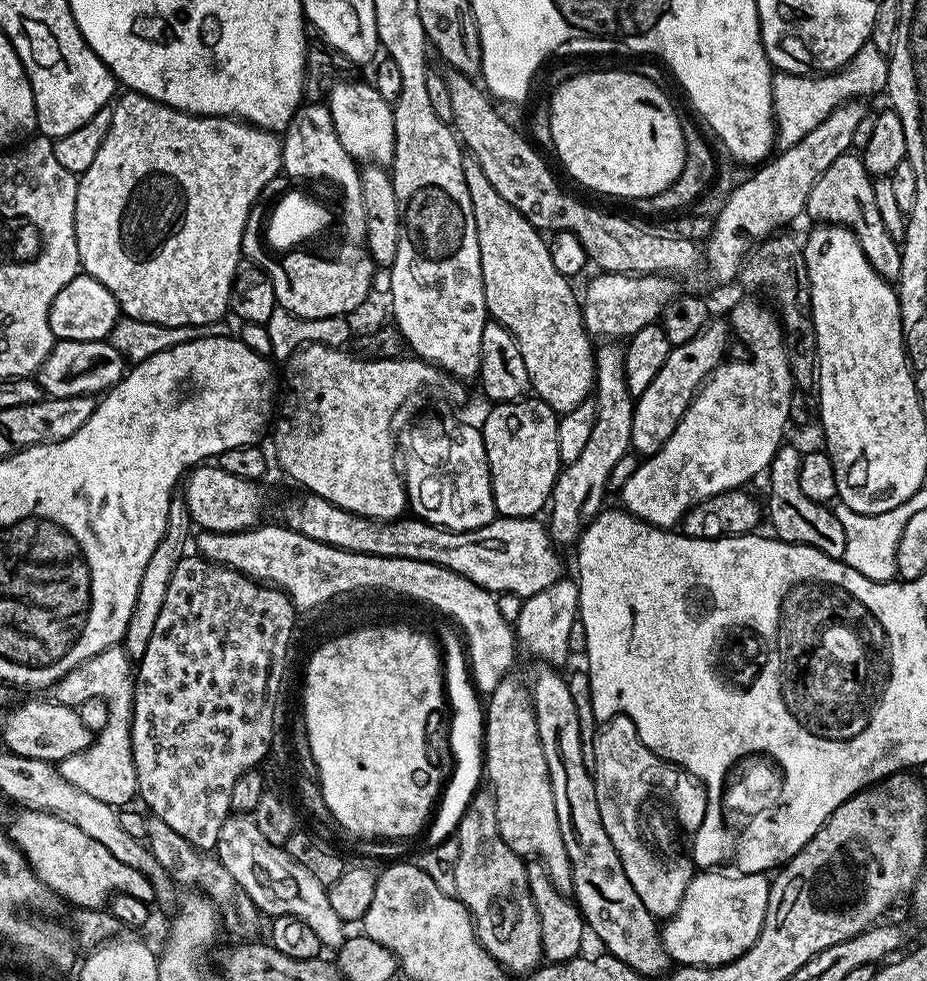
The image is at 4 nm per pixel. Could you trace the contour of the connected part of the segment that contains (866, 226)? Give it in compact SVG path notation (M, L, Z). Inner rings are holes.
M845 154L814 182L814 190L810 190L810 198L804 207L805 213L813 216L821 225L836 224L840 228L850 230L862 246L862 254L866 254L866 262L874 266L874 270L884 280L899 281L902 274L902 248L894 238L890 238L890 230L886 230L882 222L882 214L874 199L874 180L868 175L863 159L856 154Z

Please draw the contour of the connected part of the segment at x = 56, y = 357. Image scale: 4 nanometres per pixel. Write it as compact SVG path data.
M56 340L50 354L34 378L39 382L45 397L74 398L75 396L96 396L103 394L124 376L126 361L124 355L108 340L91 340L74 342L73 340Z

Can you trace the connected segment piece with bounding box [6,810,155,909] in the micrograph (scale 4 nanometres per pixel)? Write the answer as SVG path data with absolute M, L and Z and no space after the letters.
M20 810L6 831L8 839L26 857L36 877L54 894L58 893L59 899L61 896L69 900L76 908L103 909L113 896L122 894L148 903L155 899L148 876L126 865L126 862L118 861L106 846L102 846L102 842L94 842L94 838L74 826L74 822L66 822L66 818L53 812Z

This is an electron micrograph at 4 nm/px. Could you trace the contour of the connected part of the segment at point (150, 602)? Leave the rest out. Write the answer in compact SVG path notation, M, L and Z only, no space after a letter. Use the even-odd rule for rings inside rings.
M173 495L170 502L170 514L166 518L166 526L168 529L164 531L162 542L158 542L158 546L154 546L154 554L150 554L150 562L146 562L146 570L142 570L142 582L138 586L138 598L134 602L134 610L130 614L129 625L126 626L126 632L122 641L122 647L132 658L138 658L146 650L150 638L154 635L154 626L158 622L158 613L162 611L162 601L166 598L166 590L170 587L170 577L174 575L174 566L178 566L178 562L186 554L187 546L190 544L190 536L188 540L188 531L193 531L192 515L186 506L183 495Z

